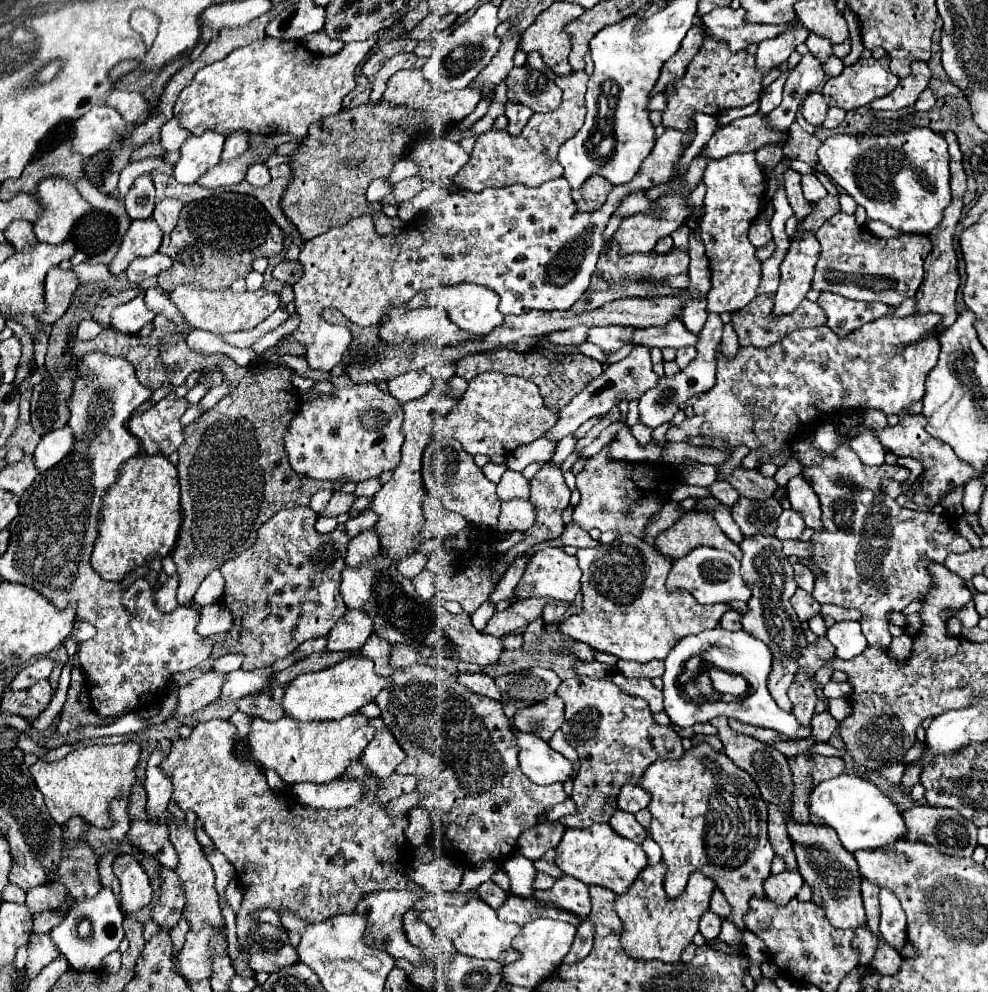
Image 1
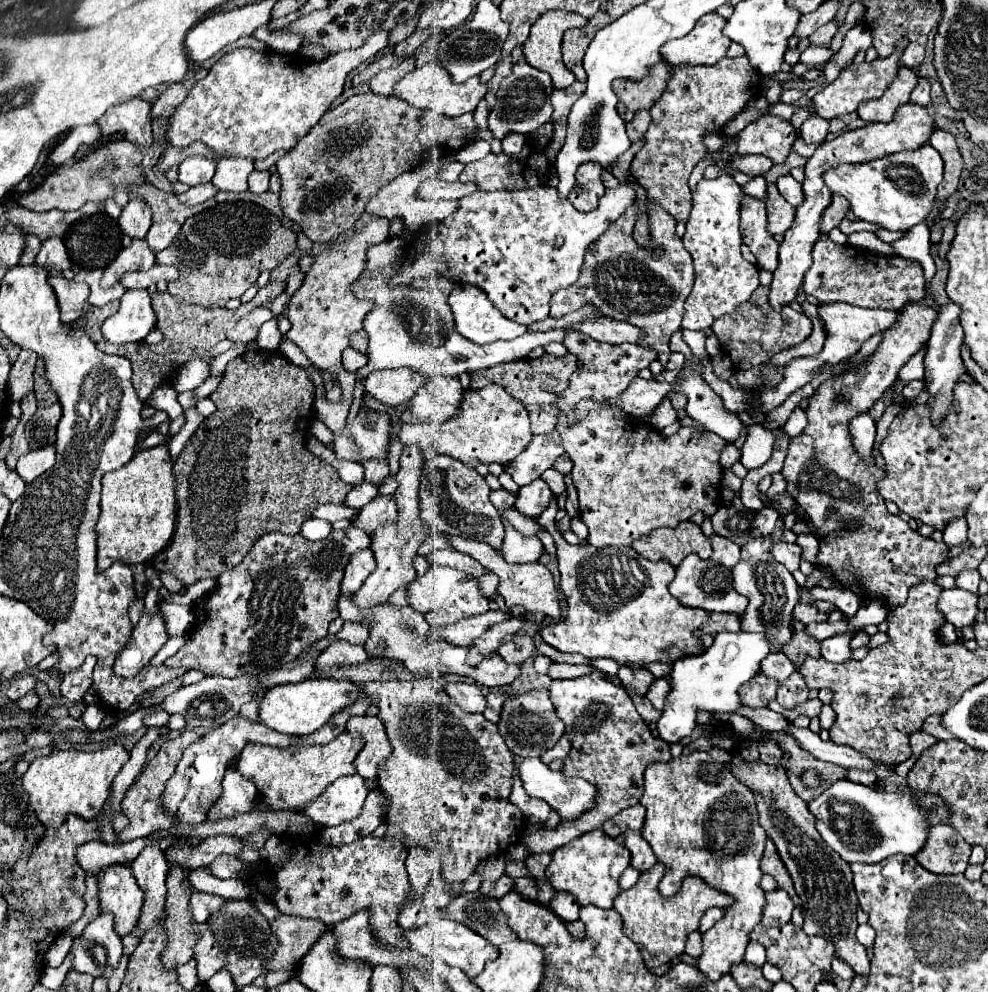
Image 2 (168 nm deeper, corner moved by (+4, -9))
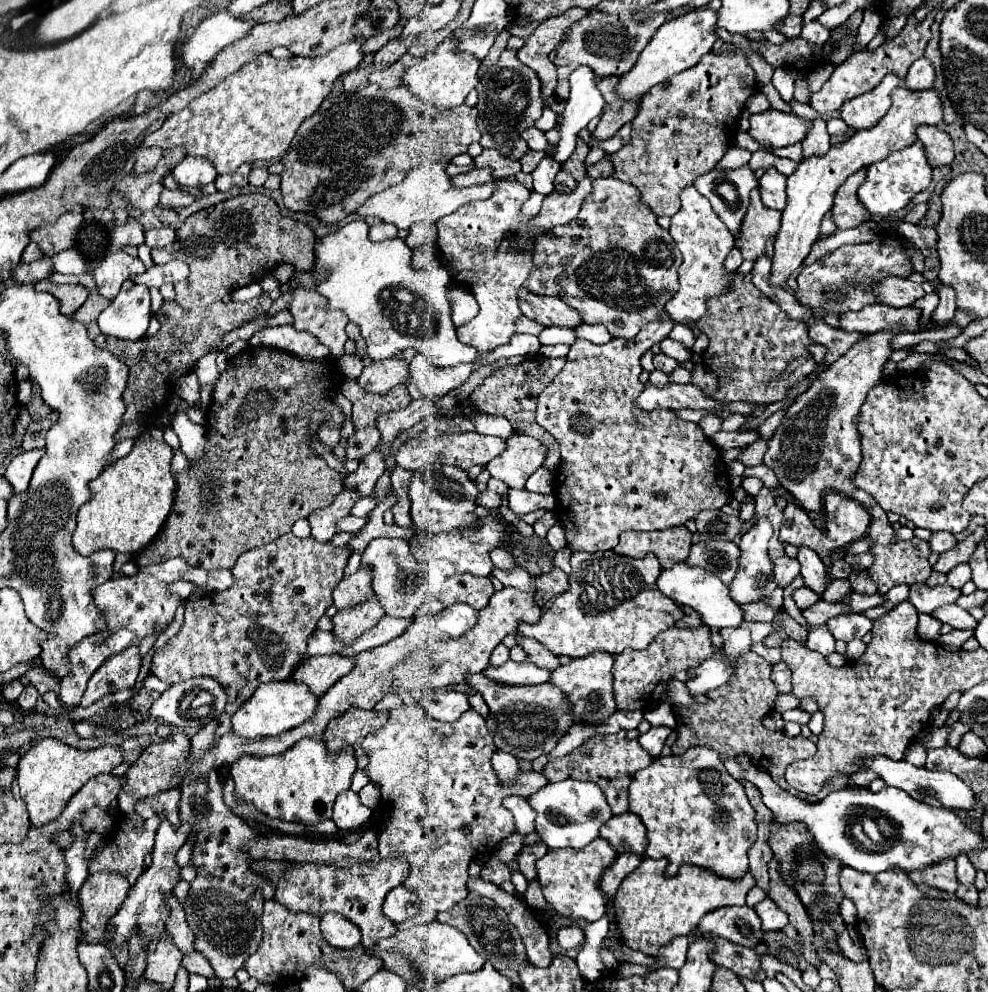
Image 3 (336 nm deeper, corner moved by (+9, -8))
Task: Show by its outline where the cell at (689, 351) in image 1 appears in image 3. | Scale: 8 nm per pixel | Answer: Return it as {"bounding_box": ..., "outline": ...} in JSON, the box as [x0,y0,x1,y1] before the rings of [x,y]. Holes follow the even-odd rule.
{"bounding_box":[654,352,678,374],"outline":[[[660,352],[660,354],[654,356],[654,366],[656,366],[656,370],[662,370],[662,372],[670,374],[678,366],[678,362],[674,358],[670,358],[670,356],[666,356],[666,354]]]}

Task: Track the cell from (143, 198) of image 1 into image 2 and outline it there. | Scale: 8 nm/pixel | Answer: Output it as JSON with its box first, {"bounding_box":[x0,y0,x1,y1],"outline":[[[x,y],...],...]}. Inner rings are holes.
{"bounding_box":[119,199,151,239],"outline":[[[131,199],[119,217],[121,231],[133,239],[145,239],[151,227],[151,209],[141,199]]]}

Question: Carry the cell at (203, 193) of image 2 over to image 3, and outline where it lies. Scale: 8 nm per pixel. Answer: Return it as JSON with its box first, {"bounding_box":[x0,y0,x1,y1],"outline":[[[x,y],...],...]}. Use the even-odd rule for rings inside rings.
{"bounding_box":[160,188,196,208],"outline":[[[164,188],[162,196],[160,196],[160,206],[162,208],[182,208],[182,206],[190,206],[194,200],[196,200],[196,196],[190,192]]]}

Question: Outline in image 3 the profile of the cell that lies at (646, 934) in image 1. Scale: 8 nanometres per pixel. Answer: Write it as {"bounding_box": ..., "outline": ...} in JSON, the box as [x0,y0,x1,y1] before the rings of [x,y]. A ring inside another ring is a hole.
{"bounding_box":[614,856,756,956],"outline":[[[644,856],[642,864],[620,884],[614,896],[618,940],[624,946],[648,956],[658,954],[666,942],[694,932],[706,912],[722,906],[742,906],[748,890],[756,884],[752,874],[746,874],[736,882],[714,876],[698,866],[682,866],[674,878],[664,878],[664,868],[664,858],[652,860]]]}

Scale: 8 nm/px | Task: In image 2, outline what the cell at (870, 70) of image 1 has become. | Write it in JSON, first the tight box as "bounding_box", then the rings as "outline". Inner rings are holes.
{"bounding_box":[813,39,909,119],"outline":[[[901,39],[901,43],[897,43],[895,45],[895,51],[889,55],[889,57],[885,57],[885,59],[875,59],[873,63],[867,63],[867,61],[863,61],[863,63],[851,63],[849,67],[845,67],[841,73],[839,73],[839,77],[827,87],[827,89],[823,89],[821,93],[817,93],[815,97],[813,97],[813,103],[815,103],[815,109],[817,109],[817,113],[823,117],[823,119],[835,119],[835,117],[841,117],[841,115],[845,115],[845,113],[853,113],[855,109],[857,109],[857,105],[859,103],[863,103],[863,101],[869,101],[869,99],[877,99],[877,97],[881,97],[883,95],[883,89],[887,89],[887,85],[895,79],[895,73],[897,73],[897,69],[901,67],[901,55],[903,55],[903,49],[907,47],[907,43],[909,43],[909,39]]]}

